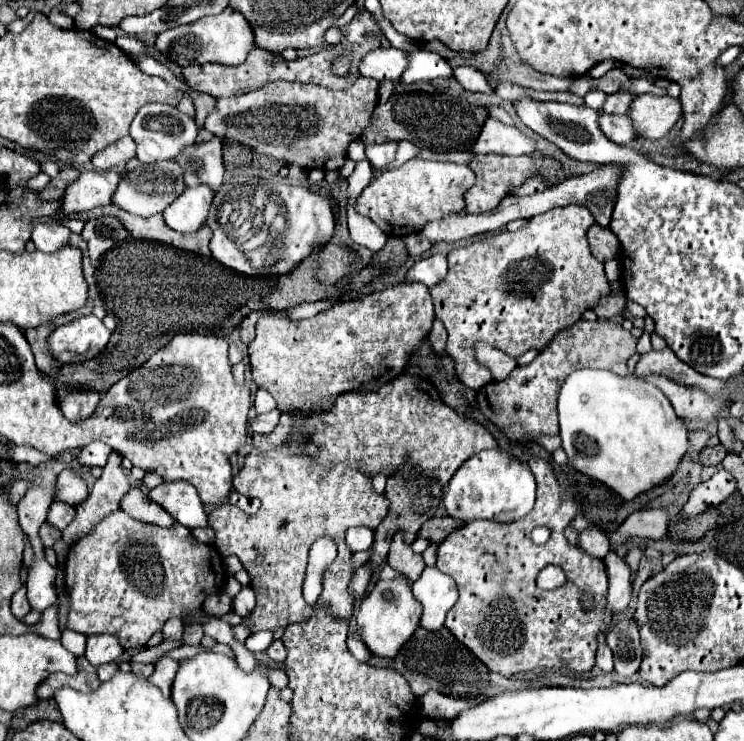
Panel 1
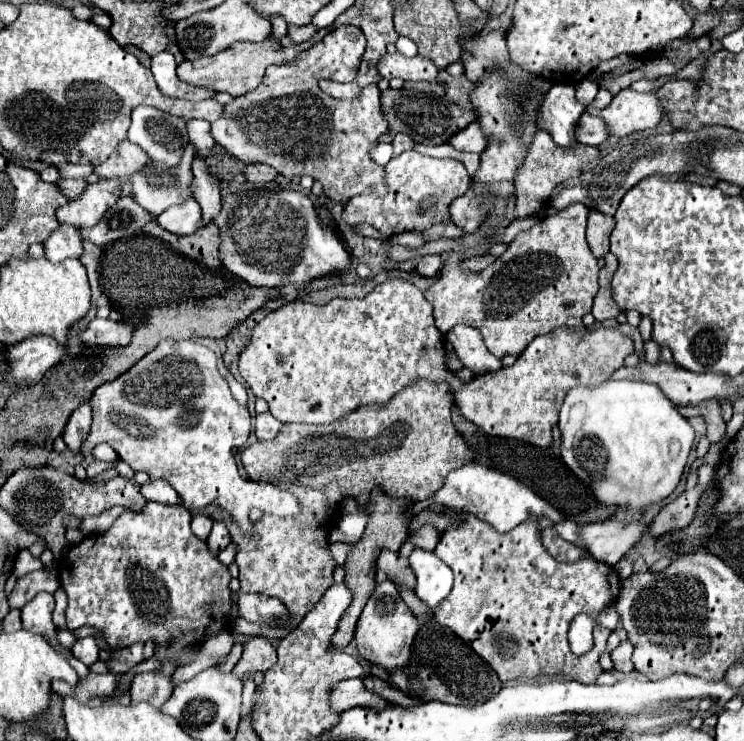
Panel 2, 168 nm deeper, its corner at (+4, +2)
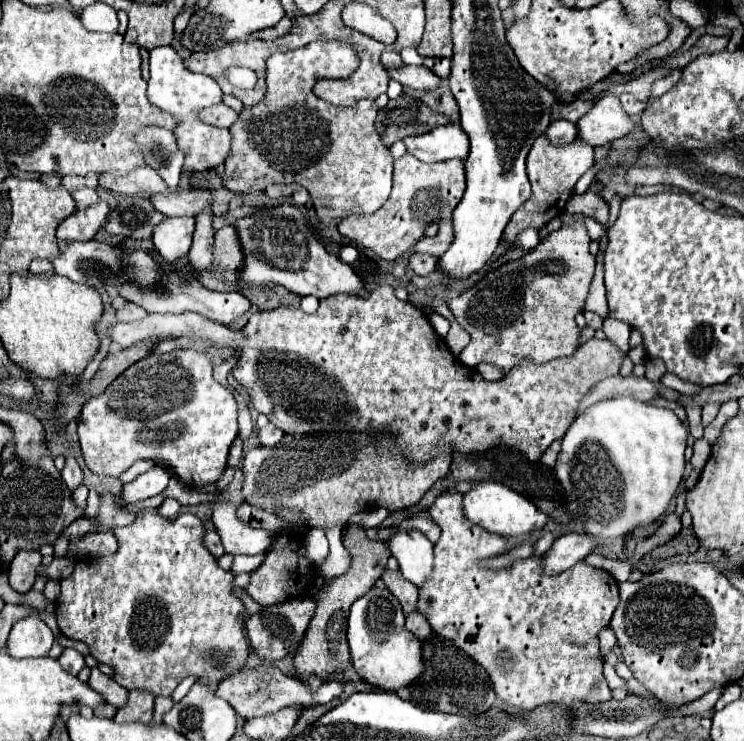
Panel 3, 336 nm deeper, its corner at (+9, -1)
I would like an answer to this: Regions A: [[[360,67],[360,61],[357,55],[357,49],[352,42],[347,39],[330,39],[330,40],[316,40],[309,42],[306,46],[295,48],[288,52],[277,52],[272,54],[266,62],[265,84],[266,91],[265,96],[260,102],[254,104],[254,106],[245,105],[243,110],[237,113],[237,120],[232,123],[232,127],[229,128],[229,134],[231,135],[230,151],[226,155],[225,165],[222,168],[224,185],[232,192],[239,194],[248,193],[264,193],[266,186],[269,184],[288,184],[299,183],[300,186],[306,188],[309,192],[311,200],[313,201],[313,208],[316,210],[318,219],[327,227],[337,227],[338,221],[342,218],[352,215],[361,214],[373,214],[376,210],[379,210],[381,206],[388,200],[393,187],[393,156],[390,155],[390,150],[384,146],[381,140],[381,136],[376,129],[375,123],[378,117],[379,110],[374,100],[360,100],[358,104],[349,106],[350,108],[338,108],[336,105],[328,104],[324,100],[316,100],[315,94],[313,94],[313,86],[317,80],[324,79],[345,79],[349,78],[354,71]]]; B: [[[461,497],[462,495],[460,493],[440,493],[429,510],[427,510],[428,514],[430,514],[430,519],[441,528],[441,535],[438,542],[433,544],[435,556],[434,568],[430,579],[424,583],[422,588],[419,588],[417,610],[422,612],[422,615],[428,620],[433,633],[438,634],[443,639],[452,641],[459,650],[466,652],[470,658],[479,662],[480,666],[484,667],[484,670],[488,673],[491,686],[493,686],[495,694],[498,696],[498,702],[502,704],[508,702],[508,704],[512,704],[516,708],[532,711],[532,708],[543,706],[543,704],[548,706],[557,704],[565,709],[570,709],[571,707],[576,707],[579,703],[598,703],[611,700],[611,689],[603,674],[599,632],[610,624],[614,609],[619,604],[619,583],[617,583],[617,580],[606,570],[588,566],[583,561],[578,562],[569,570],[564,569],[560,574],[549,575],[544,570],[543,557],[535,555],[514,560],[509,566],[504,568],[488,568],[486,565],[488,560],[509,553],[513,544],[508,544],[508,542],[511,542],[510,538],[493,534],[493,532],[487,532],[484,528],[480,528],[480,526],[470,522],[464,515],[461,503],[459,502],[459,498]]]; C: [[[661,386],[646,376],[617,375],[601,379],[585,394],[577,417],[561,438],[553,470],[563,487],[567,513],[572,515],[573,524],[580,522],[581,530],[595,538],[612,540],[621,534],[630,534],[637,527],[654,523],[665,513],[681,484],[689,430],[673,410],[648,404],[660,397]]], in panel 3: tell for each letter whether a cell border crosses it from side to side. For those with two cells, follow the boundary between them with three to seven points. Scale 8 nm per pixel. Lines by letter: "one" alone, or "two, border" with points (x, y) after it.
A: one
B: one
C: two, border (647, 403), (631, 395), (620, 394), (596, 401), (578, 414)

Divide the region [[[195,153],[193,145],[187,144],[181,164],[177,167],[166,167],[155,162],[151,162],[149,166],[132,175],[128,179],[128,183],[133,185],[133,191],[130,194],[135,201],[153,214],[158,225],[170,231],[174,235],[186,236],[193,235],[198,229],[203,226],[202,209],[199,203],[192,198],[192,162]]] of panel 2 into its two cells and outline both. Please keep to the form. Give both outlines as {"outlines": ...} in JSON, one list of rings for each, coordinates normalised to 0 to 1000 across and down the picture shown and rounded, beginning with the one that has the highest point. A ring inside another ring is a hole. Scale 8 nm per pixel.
{"outlines":[[[[251,194],[241,224],[223,225],[203,219],[203,221],[190,229],[190,232],[184,232],[183,236],[177,236],[175,242],[172,242],[172,247],[179,250],[179,258],[175,258],[176,265],[181,267],[181,271],[184,271],[192,282],[200,285],[200,289],[206,289],[208,294],[227,282],[227,279],[245,277],[251,269],[258,267],[258,219],[261,212],[259,196]]],[[[254,267],[245,277],[227,279],[210,294],[212,304],[234,317],[259,317],[273,305],[272,282],[261,267]]]]}

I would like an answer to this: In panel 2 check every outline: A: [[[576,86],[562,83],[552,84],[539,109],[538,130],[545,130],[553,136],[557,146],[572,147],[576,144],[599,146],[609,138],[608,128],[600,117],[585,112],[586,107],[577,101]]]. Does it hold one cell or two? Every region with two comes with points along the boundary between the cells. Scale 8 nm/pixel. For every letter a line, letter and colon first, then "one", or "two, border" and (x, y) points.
A: two, border (584, 111), (575, 126), (575, 139), (577, 142)

